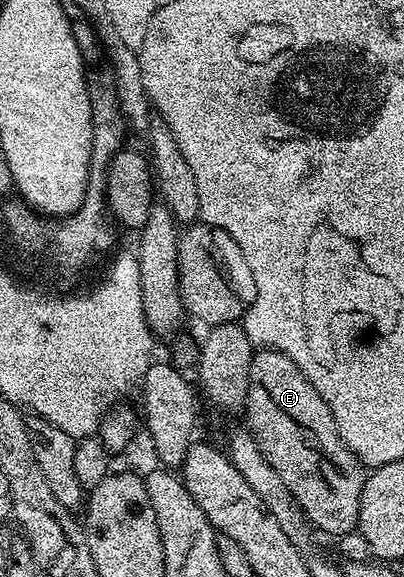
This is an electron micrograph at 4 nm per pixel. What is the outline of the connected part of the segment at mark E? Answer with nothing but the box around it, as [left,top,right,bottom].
[244,348,368,539]

